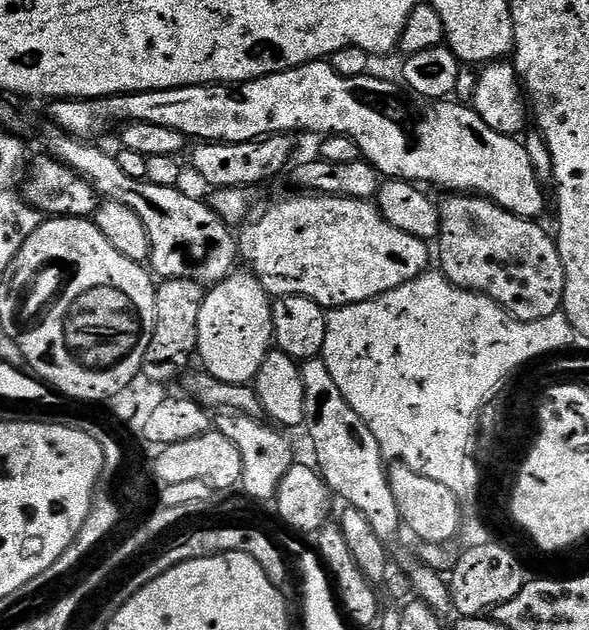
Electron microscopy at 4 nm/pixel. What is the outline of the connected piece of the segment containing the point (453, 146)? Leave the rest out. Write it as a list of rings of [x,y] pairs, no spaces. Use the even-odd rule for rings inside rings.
[[[330,61],[307,62],[285,72],[254,78],[252,82],[216,84],[213,86],[182,86],[172,90],[146,90],[132,94],[111,94],[107,98],[64,98],[50,103],[54,125],[69,136],[84,140],[99,140],[110,126],[133,122],[148,122],[161,128],[173,128],[189,140],[205,142],[256,142],[271,134],[298,135],[298,130],[326,136],[349,136],[357,144],[362,161],[387,180],[402,180],[416,184],[436,182],[443,192],[466,192],[482,196],[519,218],[538,219],[543,210],[543,186],[535,175],[531,154],[518,137],[503,135],[485,124],[470,105],[458,100],[439,100],[414,122],[399,107],[395,86],[383,78],[371,78],[370,73],[346,78],[331,67]]]

